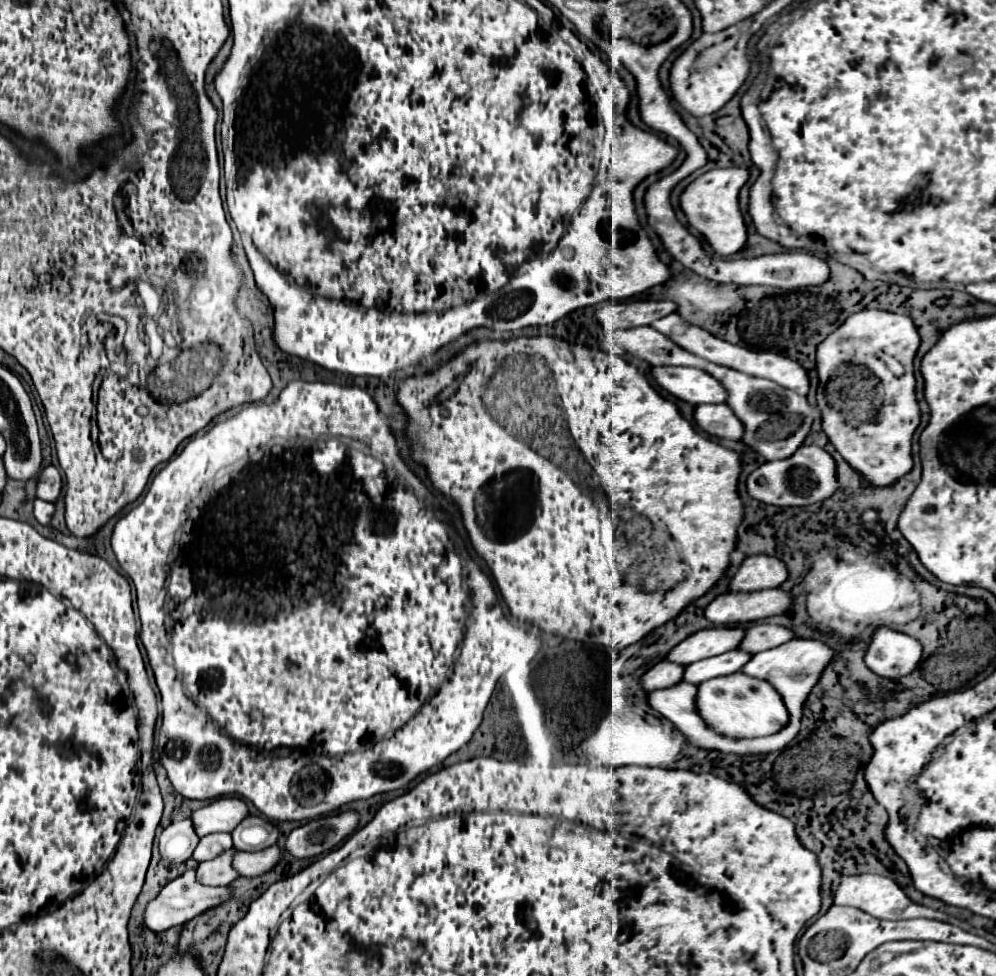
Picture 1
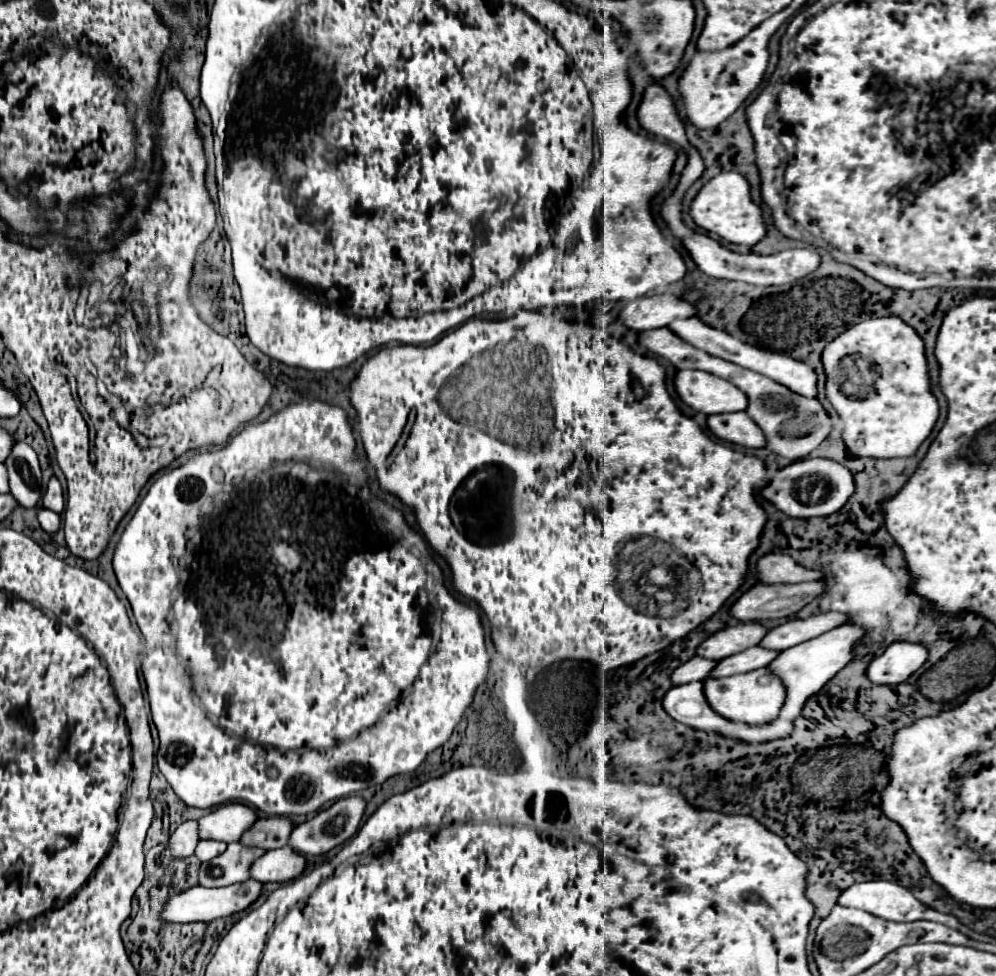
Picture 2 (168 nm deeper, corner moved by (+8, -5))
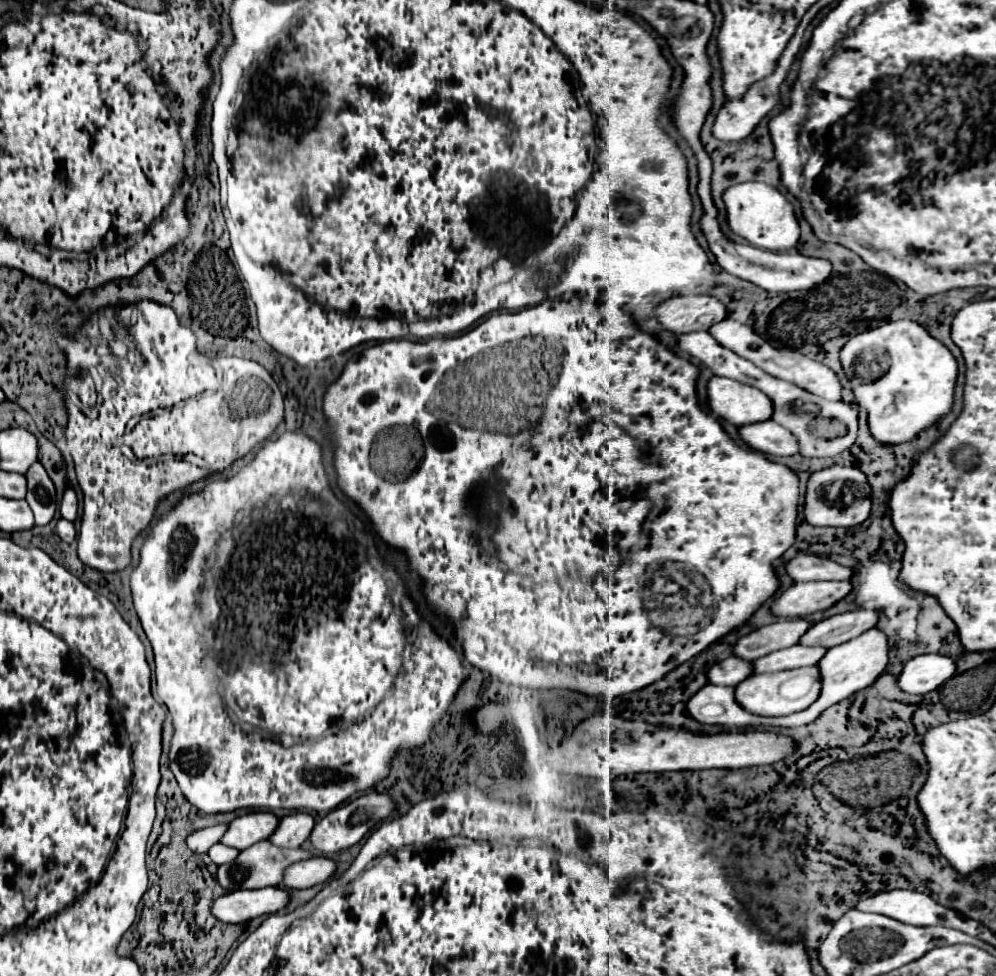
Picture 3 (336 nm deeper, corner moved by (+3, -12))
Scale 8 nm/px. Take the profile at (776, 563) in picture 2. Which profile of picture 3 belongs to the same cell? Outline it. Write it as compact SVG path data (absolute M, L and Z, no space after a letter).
M801 554L787 564L787 572L795 582L809 580L849 580L853 576L851 568L833 562L829 556Z

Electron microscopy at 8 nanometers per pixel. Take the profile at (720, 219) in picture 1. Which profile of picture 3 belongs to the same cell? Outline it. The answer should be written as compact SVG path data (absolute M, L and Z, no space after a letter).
M763 182L735 184L725 190L723 200L727 206L727 220L729 220L731 230L735 234L743 236L753 246L783 252L783 250L793 248L799 242L801 228L799 228L799 220L795 216L795 208L787 200L787 196L781 194L777 188L763 184Z

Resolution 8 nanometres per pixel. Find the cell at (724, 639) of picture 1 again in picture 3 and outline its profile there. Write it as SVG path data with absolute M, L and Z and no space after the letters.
M785 618L777 620L769 626L757 628L751 634L743 636L735 644L735 656L755 660L761 656L767 656L775 650L795 646L799 638L813 626L811 620L807 618Z

